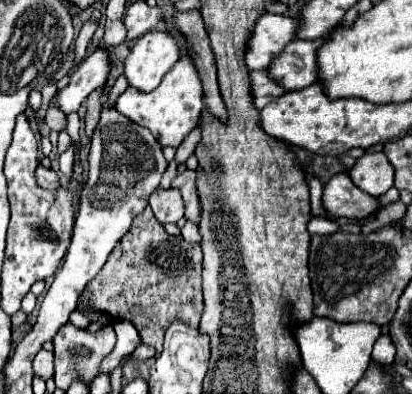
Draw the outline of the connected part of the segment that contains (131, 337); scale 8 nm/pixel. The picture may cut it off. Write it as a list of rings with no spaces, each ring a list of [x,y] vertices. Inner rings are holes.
[[[116,321],[114,323],[114,331],[116,331],[116,335],[118,335],[118,341],[116,341],[116,347],[114,347],[114,351],[100,363],[100,373],[112,373],[114,369],[116,369],[116,365],[124,359],[124,357],[128,357],[138,345],[140,345],[140,335],[138,335],[138,331],[136,331],[136,327],[132,325],[132,323],[128,323],[128,321]]]

